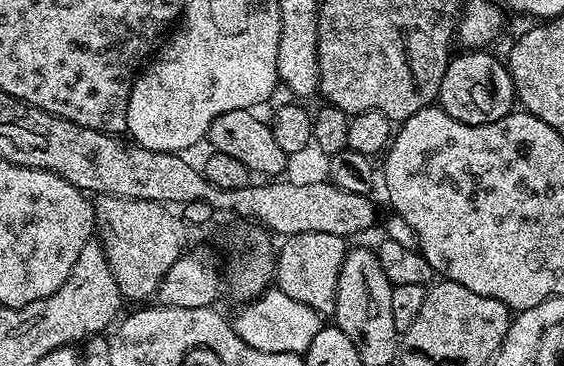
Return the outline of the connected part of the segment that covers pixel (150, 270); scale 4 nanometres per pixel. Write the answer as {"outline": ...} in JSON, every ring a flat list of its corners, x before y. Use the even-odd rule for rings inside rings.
{"outline":[[104,195,95,203,95,229,98,242,102,243,107,254,109,269,113,269,113,277,121,289,124,300,147,299,158,292,161,281,169,269,185,253,183,247,187,243,187,231,184,220,175,215,170,206,144,199,122,199,116,195]]}

